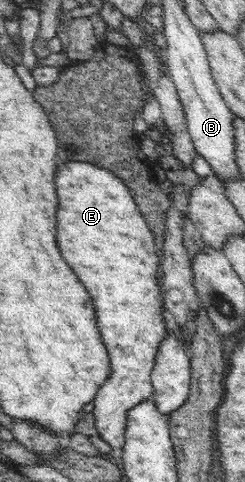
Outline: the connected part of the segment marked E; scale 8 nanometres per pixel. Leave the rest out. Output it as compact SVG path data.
M66 162L58 166L56 172L56 192L58 192L58 226L56 226L56 238L60 252L64 260L70 264L70 268L80 276L80 282L86 286L90 298L96 306L96 320L98 330L104 340L104 346L108 348L111 363L111 375L108 375L104 386L96 394L93 400L95 427L116 456L122 454L125 443L126 414L133 406L152 399L153 384L152 370L159 351L160 343L167 335L170 320L162 320L162 300L158 290L158 264L160 256L154 246L154 236L150 228L146 226L144 218L138 214L138 208L128 192L128 188L108 170L96 168L92 164L84 162Z

